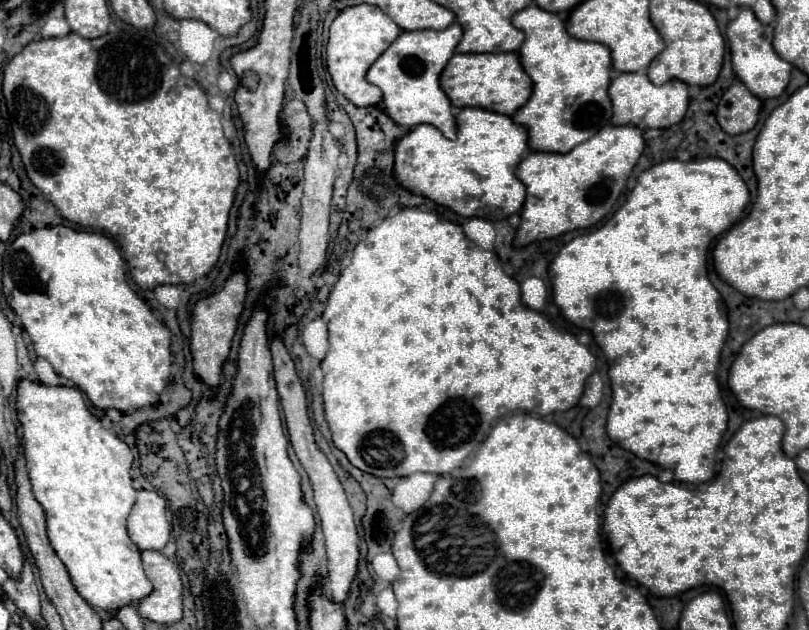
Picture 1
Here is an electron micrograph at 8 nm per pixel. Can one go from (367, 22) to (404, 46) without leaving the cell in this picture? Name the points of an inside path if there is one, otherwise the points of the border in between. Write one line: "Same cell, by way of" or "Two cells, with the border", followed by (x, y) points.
Two cells, with the border (381, 104), (383, 100), (382, 91), (377, 86), (370, 84), (366, 76), (370, 66), (396, 41), (401, 31)

